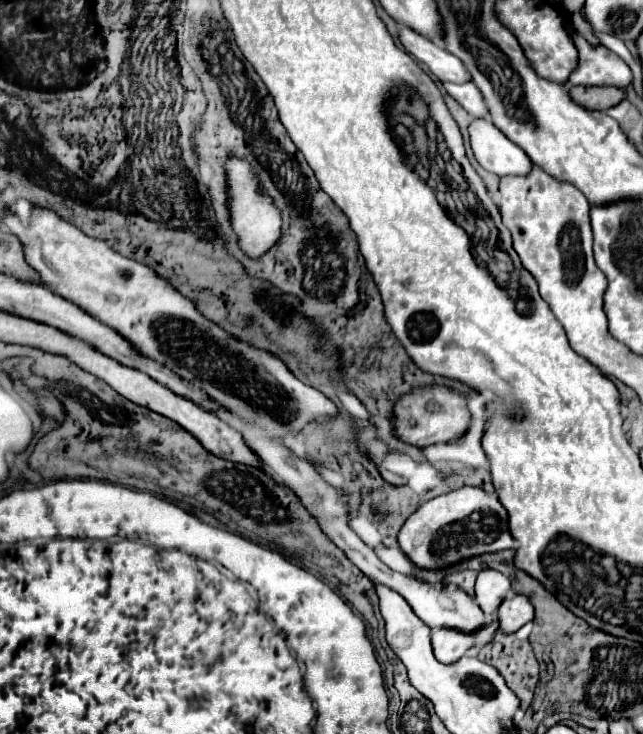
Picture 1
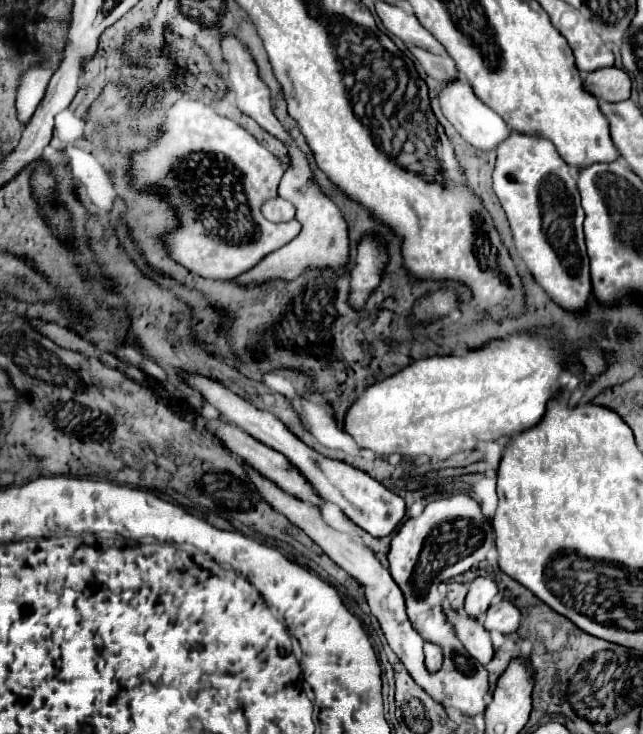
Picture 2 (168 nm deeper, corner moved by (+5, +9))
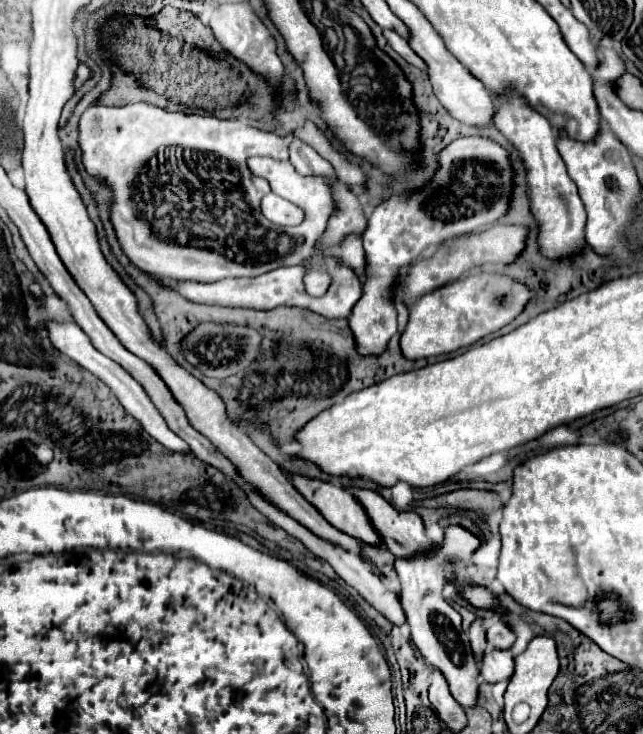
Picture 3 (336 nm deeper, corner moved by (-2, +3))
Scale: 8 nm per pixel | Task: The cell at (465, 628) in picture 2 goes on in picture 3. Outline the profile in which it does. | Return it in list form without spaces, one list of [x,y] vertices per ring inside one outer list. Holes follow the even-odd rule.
[[[488,650],[482,658],[480,676],[484,682],[496,684],[502,680],[510,680],[514,674],[514,656],[510,650]]]

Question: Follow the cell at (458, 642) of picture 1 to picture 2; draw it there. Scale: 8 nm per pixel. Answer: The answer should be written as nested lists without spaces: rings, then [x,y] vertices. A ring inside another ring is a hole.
[[[425,642],[423,650],[425,650],[425,664],[427,664],[427,668],[431,672],[439,670],[441,664],[443,664],[443,650],[441,650],[441,646],[437,646],[435,642]]]

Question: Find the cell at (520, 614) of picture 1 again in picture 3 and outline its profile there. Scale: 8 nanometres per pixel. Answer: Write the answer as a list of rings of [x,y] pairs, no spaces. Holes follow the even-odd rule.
[[[496,620],[488,630],[486,630],[486,640],[490,646],[498,648],[498,650],[508,650],[514,640],[516,634],[512,632],[512,628],[508,628],[508,624],[504,620]]]

